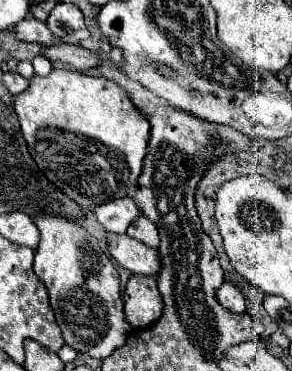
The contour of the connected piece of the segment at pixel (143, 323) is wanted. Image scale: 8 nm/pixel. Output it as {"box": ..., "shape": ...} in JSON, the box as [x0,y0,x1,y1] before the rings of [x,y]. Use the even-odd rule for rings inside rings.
{"box":[122,275,164,329],"shape":[[[132,275],[126,283],[122,299],[126,319],[134,329],[146,329],[148,325],[154,325],[164,309],[156,279],[146,275]]]}

